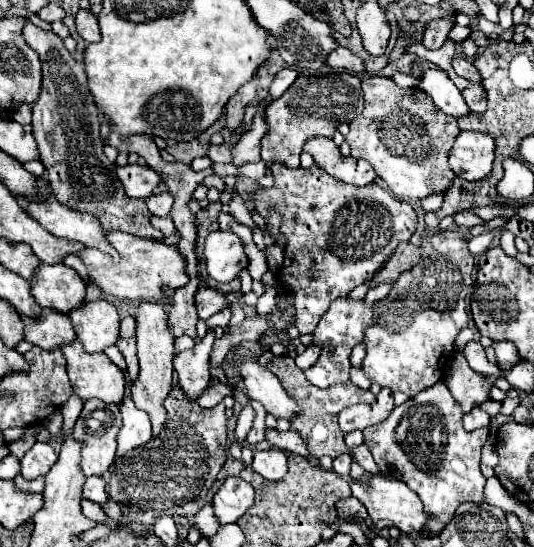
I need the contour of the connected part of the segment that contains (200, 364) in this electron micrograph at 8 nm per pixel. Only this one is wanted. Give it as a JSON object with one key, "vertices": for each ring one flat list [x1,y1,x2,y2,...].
{"vertices":[[209,330,201,342,195,344,193,350,185,350,175,356,173,366,177,374,177,384,185,392,189,400,197,400,203,390,211,382,211,372,209,372,209,354,215,342,215,334]]}

